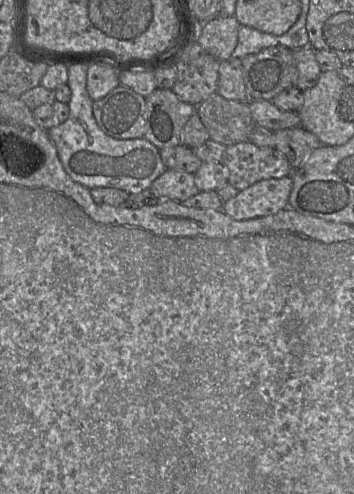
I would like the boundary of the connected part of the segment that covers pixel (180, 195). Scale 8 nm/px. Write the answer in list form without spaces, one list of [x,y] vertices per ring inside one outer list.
[[[165,169],[151,184],[150,189],[164,199],[183,201],[199,192],[194,174]]]

